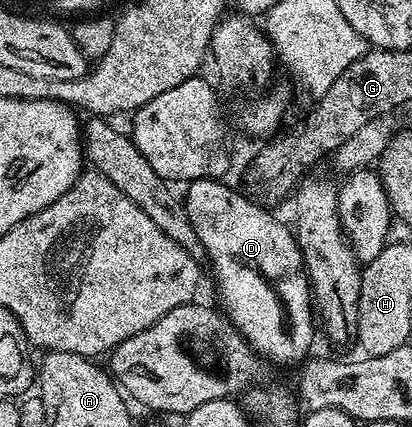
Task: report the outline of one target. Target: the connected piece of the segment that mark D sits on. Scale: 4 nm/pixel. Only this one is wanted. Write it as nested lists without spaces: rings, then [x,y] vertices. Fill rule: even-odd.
[[[195,179],[185,188],[184,204],[188,217],[191,219],[192,225],[195,227],[196,235],[200,237],[203,242],[204,249],[207,250],[207,257],[209,259],[209,270],[214,270],[214,283],[218,286],[218,299],[221,310],[224,312],[227,319],[234,324],[235,331],[238,331],[246,339],[246,342],[254,348],[255,352],[260,353],[263,360],[271,359],[272,362],[278,363],[283,359],[286,363],[301,364],[303,360],[311,354],[310,346],[314,343],[314,327],[316,331],[316,315],[312,310],[312,292],[310,289],[310,281],[306,278],[306,269],[302,265],[302,254],[298,248],[298,240],[294,238],[294,232],[289,226],[286,227],[273,215],[273,210],[267,209],[263,204],[253,200],[249,195],[243,193],[241,190],[233,191],[232,188],[226,184],[222,179]],[[278,331],[282,334],[282,355],[278,352]]]

